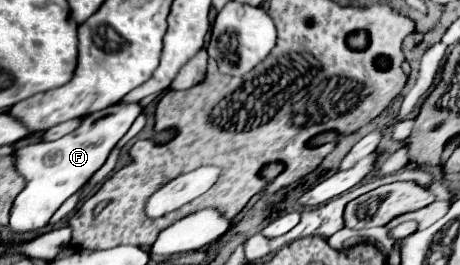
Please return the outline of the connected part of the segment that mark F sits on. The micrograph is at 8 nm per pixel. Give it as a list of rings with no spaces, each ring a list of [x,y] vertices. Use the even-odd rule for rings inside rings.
[[[138,104],[116,106],[110,116],[102,116],[94,122],[88,116],[84,116],[78,130],[74,130],[72,134],[68,134],[60,140],[38,142],[38,144],[30,144],[26,148],[16,150],[16,168],[26,178],[26,182],[34,182],[34,186],[52,182],[54,178],[60,180],[60,190],[56,190],[56,192],[58,192],[58,200],[62,204],[70,196],[68,190],[82,188],[82,184],[86,184],[92,178],[92,174],[106,162],[110,150],[128,132],[128,128],[136,120],[136,116],[140,116]]]

